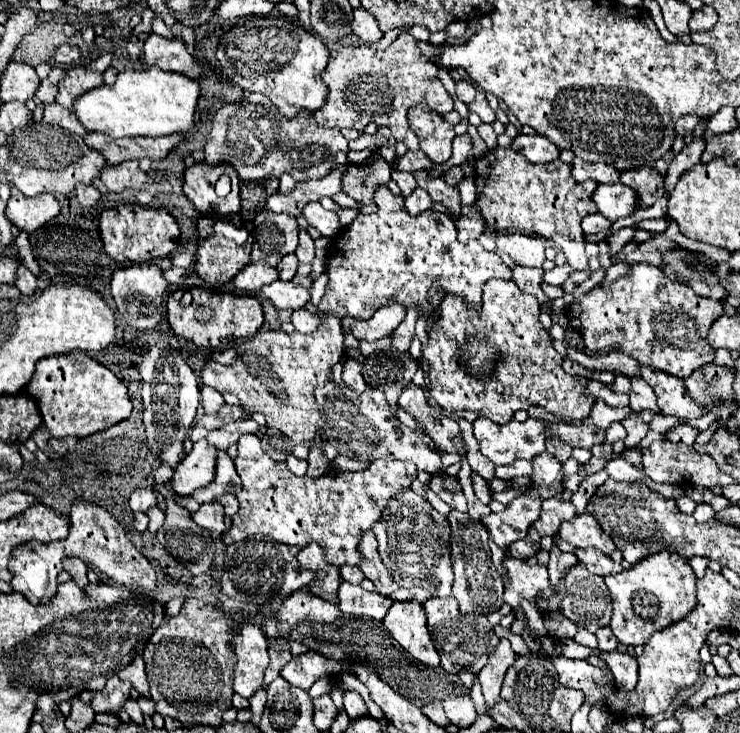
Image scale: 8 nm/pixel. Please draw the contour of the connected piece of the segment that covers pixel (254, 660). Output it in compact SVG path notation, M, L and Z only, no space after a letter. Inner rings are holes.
M240 623L232 635L232 647L238 657L234 667L234 691L242 697L250 697L262 687L262 675L270 661L266 635L252 623Z

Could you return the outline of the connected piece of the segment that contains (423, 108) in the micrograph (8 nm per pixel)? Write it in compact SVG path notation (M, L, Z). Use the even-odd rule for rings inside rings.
M416 105L408 111L408 123L420 139L420 149L434 165L442 165L452 157L452 125L448 125L436 111L428 105Z

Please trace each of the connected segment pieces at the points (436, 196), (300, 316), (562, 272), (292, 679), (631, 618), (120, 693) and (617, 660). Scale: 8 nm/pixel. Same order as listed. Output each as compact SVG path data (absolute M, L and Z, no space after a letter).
M416 171L414 177L416 177L418 185L428 191L428 195L432 197L434 203L440 203L440 205L450 209L450 215L452 215L454 221L456 221L456 217L460 217L460 213L462 213L462 201L460 201L458 187L448 185L442 177L436 177L436 179L428 177L424 171Z
M306 307L304 309L296 309L292 313L292 325L300 333L310 333L312 329L316 329L316 325L320 325L320 317L314 315L314 313L310 313Z
M562 265L562 267L554 267L552 271L548 271L546 275L544 275L544 281L546 283L550 283L550 285L562 285L566 279L568 279L568 275L572 273L572 267L570 265Z
M308 651L308 653L294 657L288 665L284 665L280 675L288 683L308 691L320 677L328 677L332 669L334 669L334 661L328 661L328 657L316 651Z
M660 551L618 575L608 575L604 583L612 597L610 629L628 647L644 645L652 633L680 621L696 605L696 575L688 561L670 551Z
M112 677L106 681L104 689L80 693L80 701L88 703L96 713L116 713L124 707L128 693L130 693L130 687L132 685L128 681Z
M600 651L598 655L606 665L608 669L614 673L614 679L618 683L618 687L622 689L634 689L636 687L636 681L638 681L638 663L636 663L636 657L628 651Z

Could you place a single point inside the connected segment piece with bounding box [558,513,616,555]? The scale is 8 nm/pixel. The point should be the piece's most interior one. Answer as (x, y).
(583, 531)

